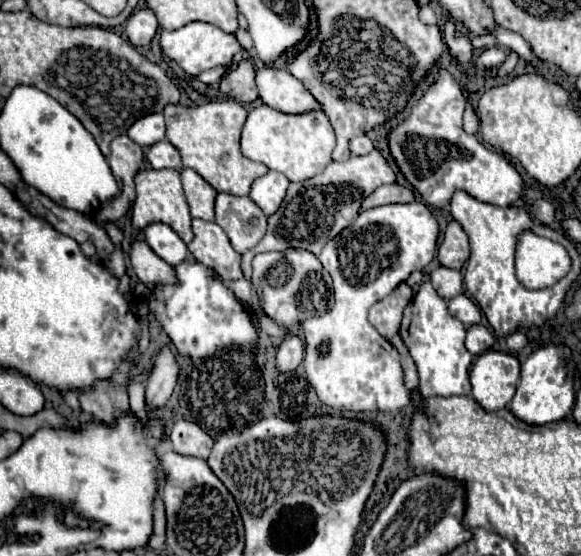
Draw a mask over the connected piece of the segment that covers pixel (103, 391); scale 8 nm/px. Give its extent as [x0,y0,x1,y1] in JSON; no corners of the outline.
[79,364,131,426]

